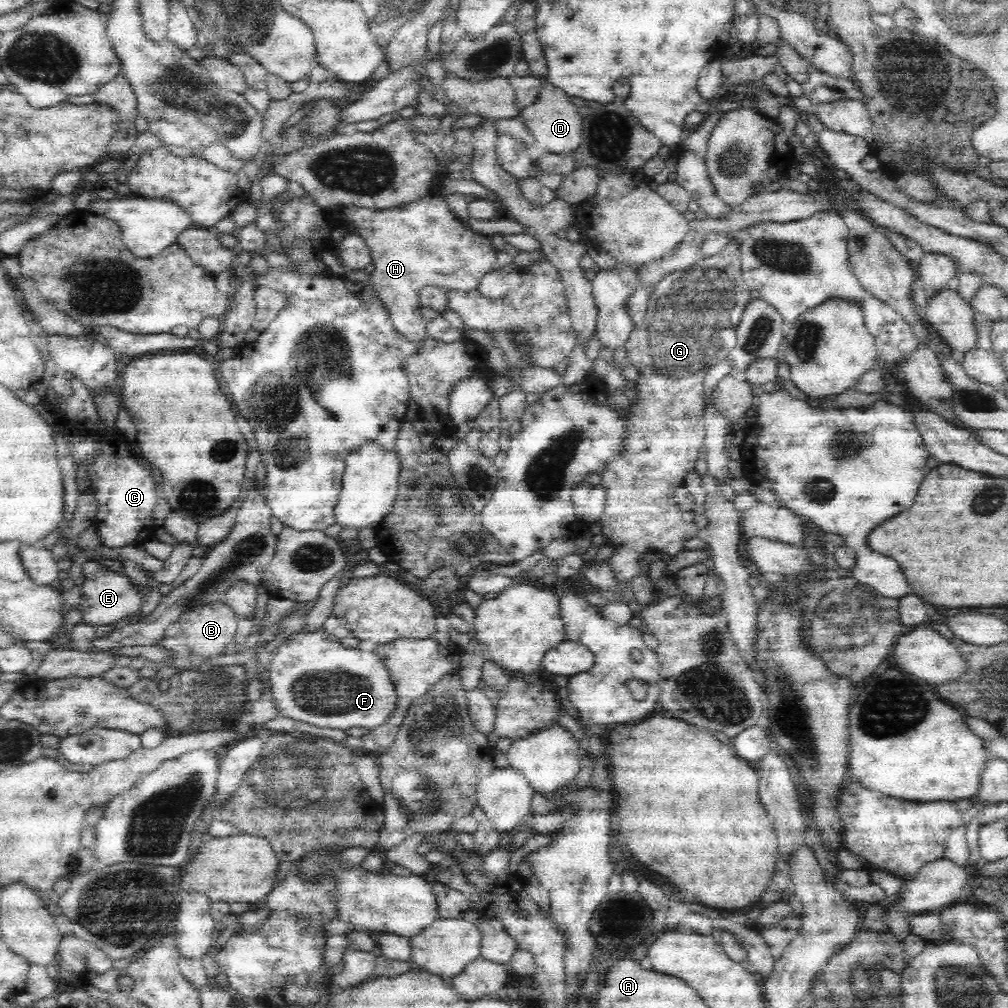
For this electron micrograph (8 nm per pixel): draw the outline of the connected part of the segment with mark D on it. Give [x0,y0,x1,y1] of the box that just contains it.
[521,81,583,154]

